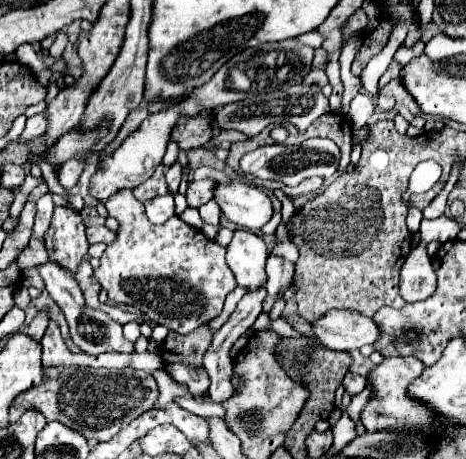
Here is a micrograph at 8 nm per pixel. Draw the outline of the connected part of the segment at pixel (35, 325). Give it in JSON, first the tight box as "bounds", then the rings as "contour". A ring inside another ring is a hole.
{"bounds":[28,309,50,339],"contour":[[[42,309],[42,311],[38,311],[38,315],[36,315],[36,317],[30,321],[30,325],[28,325],[28,335],[34,335],[36,339],[40,339],[40,337],[44,335],[44,331],[46,331],[48,323],[50,323],[48,309]]]}

